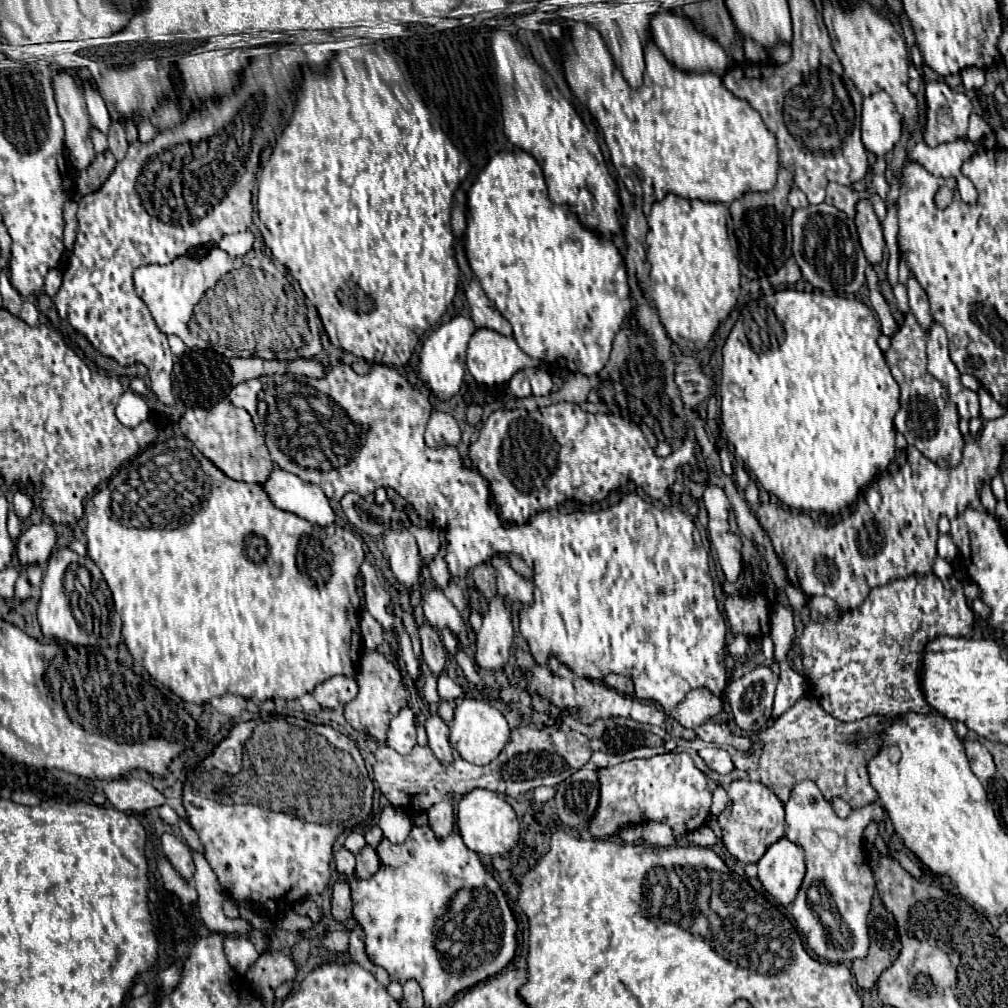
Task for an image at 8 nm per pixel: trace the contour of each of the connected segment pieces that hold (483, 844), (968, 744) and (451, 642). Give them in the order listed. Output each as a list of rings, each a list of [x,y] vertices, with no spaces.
[[[473,789],[463,795],[457,805],[457,829],[471,851],[487,857],[501,857],[509,853],[519,841],[519,819],[513,807],[489,789]]]
[[[963,741],[963,743],[973,773],[979,777],[979,781],[983,783],[989,781],[995,775],[995,763],[991,759],[991,753],[979,741]]]
[[[441,629],[441,641],[443,641],[443,645],[445,645],[445,649],[449,653],[455,653],[459,641],[457,641],[457,637],[455,637],[455,633],[451,629]]]

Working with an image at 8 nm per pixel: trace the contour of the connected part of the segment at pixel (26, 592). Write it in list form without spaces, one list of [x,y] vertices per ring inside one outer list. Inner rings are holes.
[[[23,567],[19,569],[19,573],[21,573],[21,577],[17,579],[17,585],[15,585],[15,597],[21,599],[21,601],[25,601],[25,599],[31,597],[31,585],[27,581],[27,573],[25,573]]]

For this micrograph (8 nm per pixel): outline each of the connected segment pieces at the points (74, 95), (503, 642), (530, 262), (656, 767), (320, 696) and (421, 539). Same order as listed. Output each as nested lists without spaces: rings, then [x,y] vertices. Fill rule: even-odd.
[[[59,71],[53,77],[53,88],[59,115],[65,125],[65,147],[69,153],[69,163],[75,169],[87,169],[89,161],[95,157],[95,149],[91,143],[91,123],[83,91],[67,71]]]
[[[501,595],[489,601],[489,611],[483,617],[483,627],[475,637],[475,665],[483,671],[497,673],[505,667],[509,659],[509,649],[513,645],[513,625],[511,625],[511,603]]]
[[[521,149],[519,151],[501,151],[501,153],[493,155],[487,161],[487,165],[477,175],[475,183],[471,185],[471,189],[467,193],[467,211],[469,211],[467,231],[465,231],[467,261],[469,261],[469,265],[471,265],[473,273],[475,273],[475,277],[479,279],[483,291],[491,299],[491,303],[511,323],[513,337],[515,337],[517,345],[533,359],[541,359],[541,361],[551,363],[551,365],[561,365],[561,367],[567,367],[569,371],[579,371],[579,373],[585,373],[585,375],[599,373],[605,367],[605,363],[609,361],[611,343],[613,343],[613,337],[615,337],[617,329],[621,327],[621,321],[629,315],[629,309],[633,307],[623,257],[619,255],[613,241],[605,241],[595,231],[585,229],[585,225],[579,221],[579,217],[565,217],[565,207],[563,205],[561,207],[553,205],[549,201],[549,197],[547,197],[547,187],[545,187],[545,179],[543,179],[543,171],[541,171],[539,163],[529,153],[525,153]]]
[[[663,753],[599,769],[599,783],[601,803],[589,823],[589,833],[597,839],[609,839],[621,827],[643,825],[645,821],[667,823],[681,835],[707,823],[711,791],[707,787],[707,777],[695,767],[689,753]]]
[[[335,675],[329,681],[315,687],[313,697],[323,709],[337,709],[347,705],[357,695],[357,681],[345,675]]]
[[[411,524],[409,531],[417,537],[417,543],[419,543],[419,551],[421,551],[423,561],[427,561],[429,557],[435,557],[437,555],[437,551],[439,551],[439,531],[435,527],[421,529],[421,527],[415,527],[415,525]]]

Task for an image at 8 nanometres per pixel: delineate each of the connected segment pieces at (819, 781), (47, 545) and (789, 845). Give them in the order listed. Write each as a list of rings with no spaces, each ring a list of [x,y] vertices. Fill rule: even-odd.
[[[805,695],[801,701],[797,701],[797,705],[793,705],[777,721],[773,721],[767,729],[763,729],[759,733],[759,743],[761,743],[759,775],[761,775],[761,783],[767,785],[785,803],[789,799],[791,789],[799,781],[811,779],[819,787],[819,791],[823,793],[825,799],[831,801],[833,797],[843,797],[851,809],[861,809],[861,807],[877,801],[877,791],[869,783],[867,761],[869,761],[869,757],[873,757],[873,753],[877,753],[877,749],[881,749],[879,737],[883,731],[883,723],[885,723],[885,717],[879,717],[879,715],[871,715],[871,717],[865,717],[865,719],[853,721],[853,723],[837,721],[835,717],[825,713],[813,697]]]
[[[43,521],[39,525],[29,525],[15,545],[15,559],[21,565],[35,565],[45,563],[51,555],[51,549],[55,547],[57,535],[55,527],[49,521]]]
[[[781,837],[757,863],[759,881],[769,895],[773,895],[783,907],[793,903],[797,889],[801,887],[805,875],[805,855],[803,847]]]

